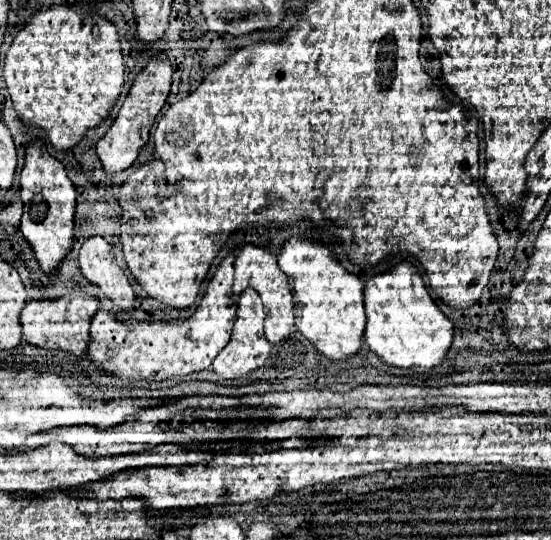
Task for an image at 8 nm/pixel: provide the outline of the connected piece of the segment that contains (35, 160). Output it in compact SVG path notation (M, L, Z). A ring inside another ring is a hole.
M42 140L32 142L26 150L26 164L20 174L20 200L24 204L20 234L30 244L42 272L56 274L60 262L68 256L74 244L76 188L66 176L64 166L48 154Z

